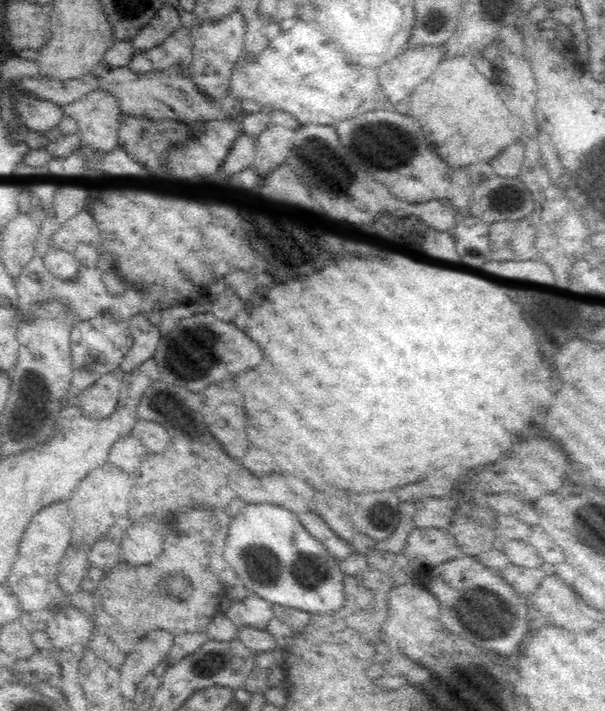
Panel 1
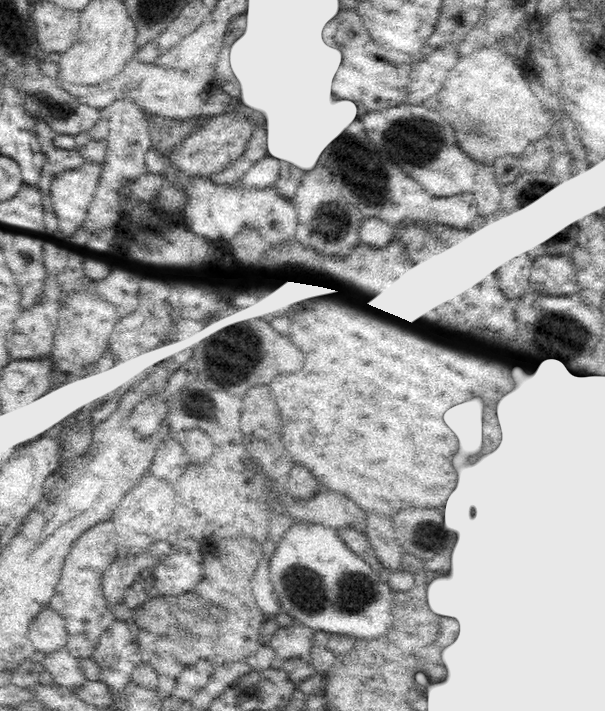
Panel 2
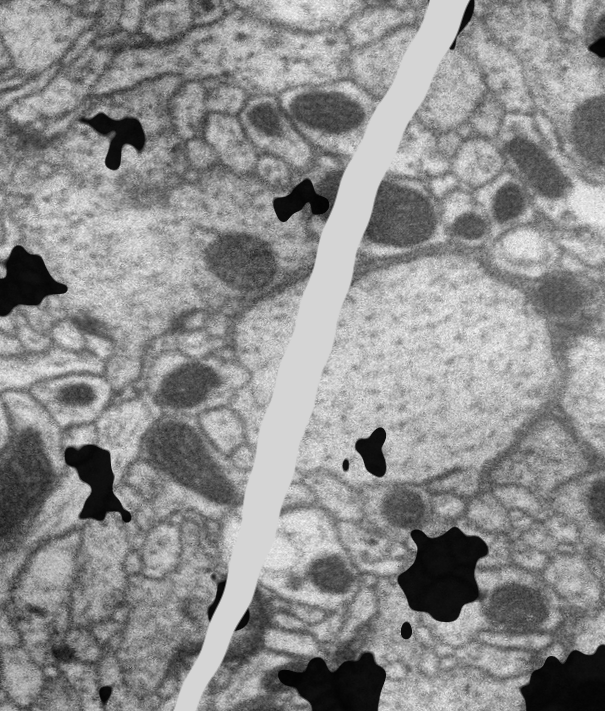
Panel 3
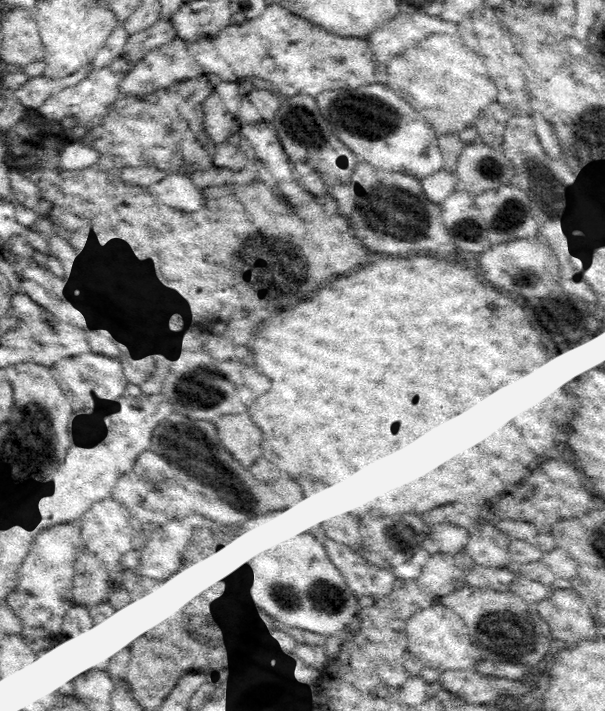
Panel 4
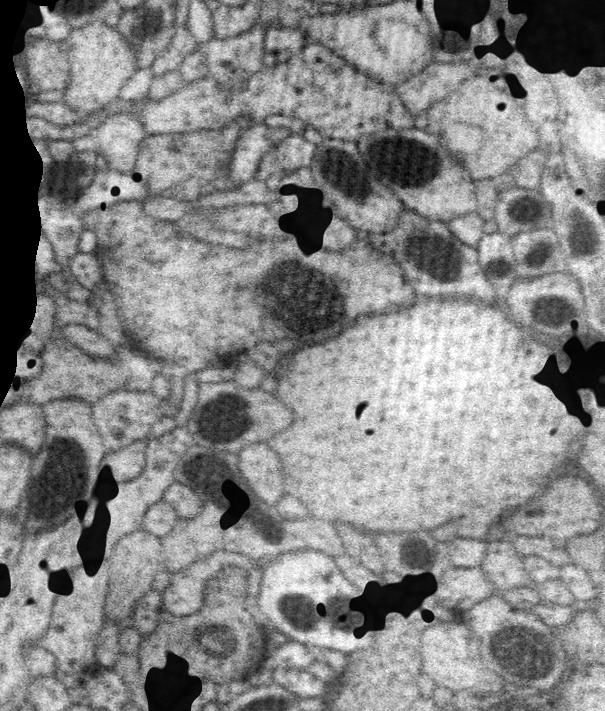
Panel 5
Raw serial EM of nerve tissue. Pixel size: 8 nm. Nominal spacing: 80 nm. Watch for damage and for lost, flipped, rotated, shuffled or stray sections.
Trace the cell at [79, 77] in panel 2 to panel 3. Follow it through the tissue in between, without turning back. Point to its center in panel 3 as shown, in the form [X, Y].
[38, 33]

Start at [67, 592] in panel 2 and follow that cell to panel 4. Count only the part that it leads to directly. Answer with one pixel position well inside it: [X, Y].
[46, 583]

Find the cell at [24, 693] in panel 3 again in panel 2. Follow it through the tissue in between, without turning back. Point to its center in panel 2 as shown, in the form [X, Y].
[62, 665]

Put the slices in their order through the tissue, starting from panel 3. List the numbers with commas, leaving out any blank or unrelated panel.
3, 4, 5, 1, 2

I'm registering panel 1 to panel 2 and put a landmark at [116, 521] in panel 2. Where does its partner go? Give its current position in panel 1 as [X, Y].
[72, 499]

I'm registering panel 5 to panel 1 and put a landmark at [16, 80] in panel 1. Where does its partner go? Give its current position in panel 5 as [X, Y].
[34, 121]

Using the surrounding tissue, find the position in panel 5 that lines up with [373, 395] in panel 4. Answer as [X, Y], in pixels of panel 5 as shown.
[404, 433]

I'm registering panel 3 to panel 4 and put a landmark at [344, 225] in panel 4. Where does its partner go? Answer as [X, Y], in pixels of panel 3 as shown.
[315, 220]

